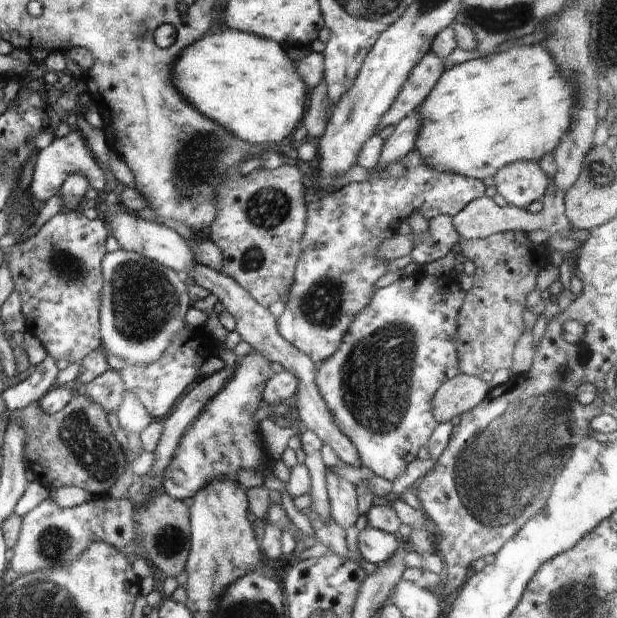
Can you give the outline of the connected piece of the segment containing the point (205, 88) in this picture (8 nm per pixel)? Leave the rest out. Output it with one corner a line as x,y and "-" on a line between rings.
227,29
217,34
206,34
197,42
187,46
179,62
173,68
173,84
181,88
181,94
193,102
193,106
207,118
225,126
241,142
249,144
279,144
285,140
305,112
307,88
297,74
293,60
284,46
274,40
255,36
235,29

